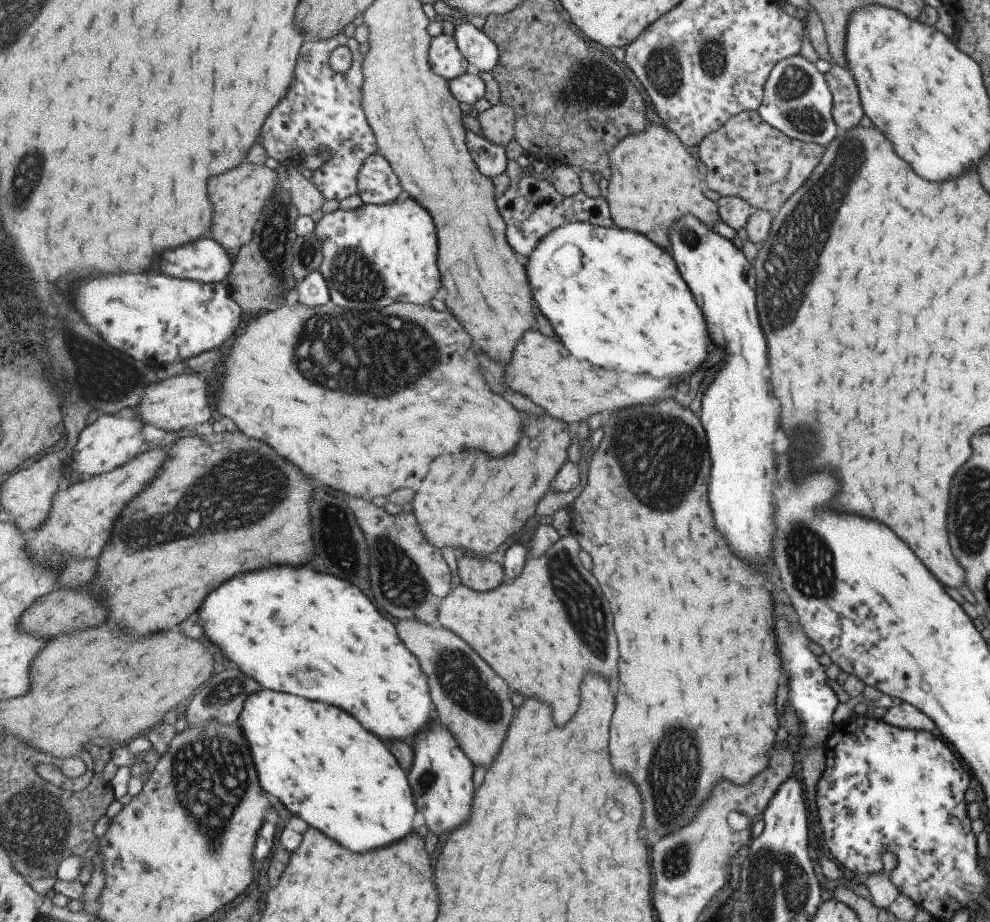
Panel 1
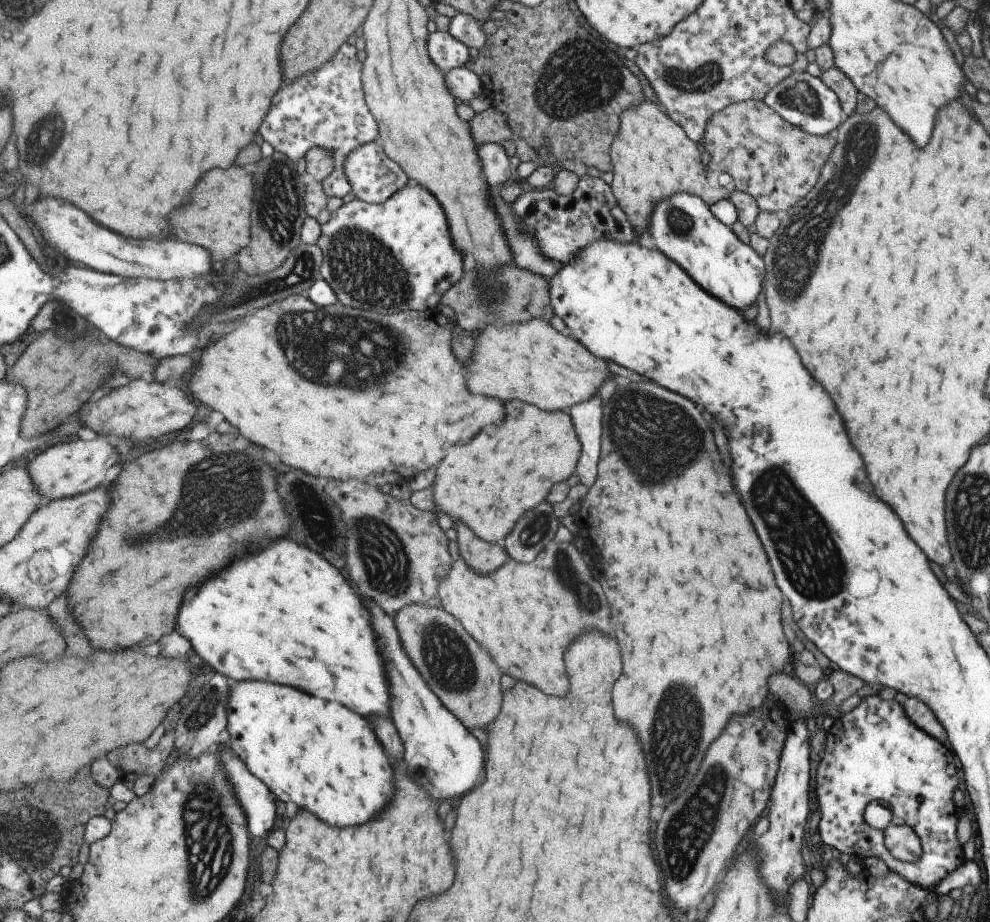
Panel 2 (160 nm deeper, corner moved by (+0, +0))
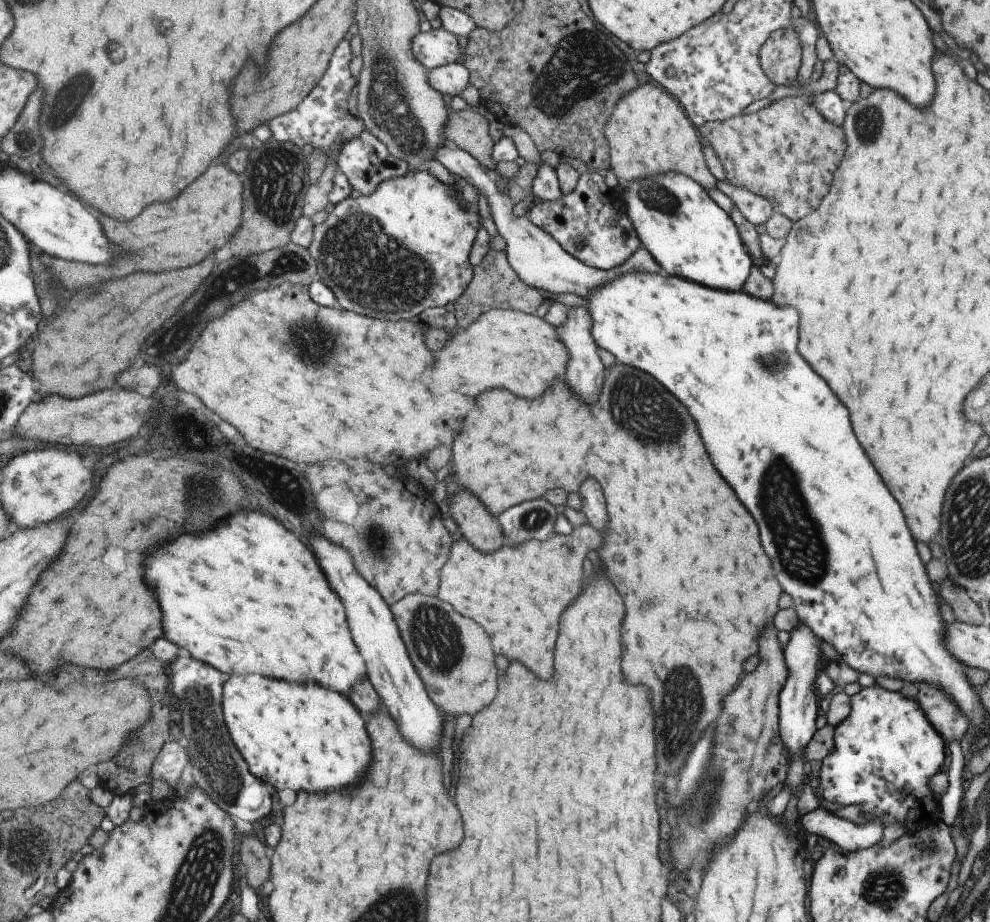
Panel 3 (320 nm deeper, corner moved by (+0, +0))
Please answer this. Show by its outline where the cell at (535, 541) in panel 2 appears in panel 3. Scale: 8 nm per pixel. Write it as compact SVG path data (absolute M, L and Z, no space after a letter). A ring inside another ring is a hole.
M545 499L511 506L496 516L506 544L516 545L524 540L547 540L553 534L555 507Z

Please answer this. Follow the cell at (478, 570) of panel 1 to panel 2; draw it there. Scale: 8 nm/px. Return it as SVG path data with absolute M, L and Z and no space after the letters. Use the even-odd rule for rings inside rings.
M455 523L456 542L458 544L459 557L468 567L479 574L489 574L499 568L508 554L501 543L488 543L480 539L465 523Z

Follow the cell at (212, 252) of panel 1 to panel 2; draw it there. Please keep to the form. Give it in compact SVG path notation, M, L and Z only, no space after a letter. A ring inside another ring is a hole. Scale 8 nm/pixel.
M47 196L47 200L33 202L31 218L37 230L51 242L63 256L73 262L85 262L89 268L117 274L125 278L153 278L153 280L183 280L183 278L201 278L203 274L216 272L217 264L213 254L201 246L183 244L177 240L129 240L121 234L111 232L109 228L99 226L87 212L77 208L67 200Z

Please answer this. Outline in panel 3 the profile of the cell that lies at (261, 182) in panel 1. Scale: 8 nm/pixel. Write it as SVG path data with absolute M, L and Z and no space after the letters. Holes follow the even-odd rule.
M225 164L211 166L187 192L183 192L173 202L163 204L151 204L147 212L141 212L135 220L119 222L115 218L109 218L105 214L99 216L103 228L107 228L107 236L115 240L115 244L123 244L123 248L135 248L139 256L127 260L111 260L111 264L99 264L99 266L85 266L79 262L65 262L55 260L45 268L52 277L57 278L63 288L67 290L83 290L89 286L99 286L109 282L109 276L127 278L129 272L135 270L173 270L173 268L185 268L203 262L205 256L213 253L218 248L223 248L234 238L235 231L241 226L243 200L241 200L241 182L239 174L231 172Z

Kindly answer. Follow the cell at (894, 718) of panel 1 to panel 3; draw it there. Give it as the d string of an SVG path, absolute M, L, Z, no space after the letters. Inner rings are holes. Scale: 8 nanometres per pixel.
M917 684L917 702L927 712L925 716L933 724L933 728L945 738L945 740L961 740L968 722L959 714L959 710L947 700L947 696L933 688L931 684Z

